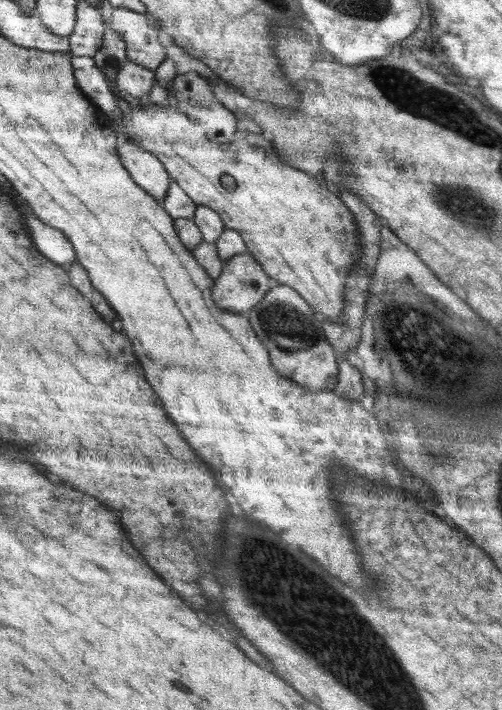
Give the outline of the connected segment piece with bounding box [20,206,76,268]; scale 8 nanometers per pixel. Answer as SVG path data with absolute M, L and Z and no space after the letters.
M20 206L20 209L23 210L22 215L26 221L26 227L34 228L34 238L32 238L34 247L38 247L38 251L42 255L64 268L72 265L76 261L76 254L74 254L70 242L66 240L66 236L62 232L50 228L48 224L42 224L38 220L38 216L30 212L28 206L26 208Z

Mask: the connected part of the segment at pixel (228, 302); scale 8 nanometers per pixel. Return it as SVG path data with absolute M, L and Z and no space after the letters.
M248 252L224 262L222 273L212 285L212 300L228 312L247 312L278 282L272 280Z

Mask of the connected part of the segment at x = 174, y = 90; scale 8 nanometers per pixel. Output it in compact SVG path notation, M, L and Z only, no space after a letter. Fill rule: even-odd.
M189 71L176 75L167 85L167 91L167 99L164 104L167 104L170 108L173 107L182 114L186 114L190 118L190 122L204 128L204 134L209 142L218 145L222 150L226 150L226 146L229 145L234 138L234 134L236 134L236 124L240 118L216 100L216 96L212 93L212 88L207 84L207 80L195 71Z

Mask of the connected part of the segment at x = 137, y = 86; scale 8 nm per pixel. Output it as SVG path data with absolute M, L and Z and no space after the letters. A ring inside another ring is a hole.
M128 61L118 71L117 80L124 92L141 98L152 90L155 84L155 72Z

